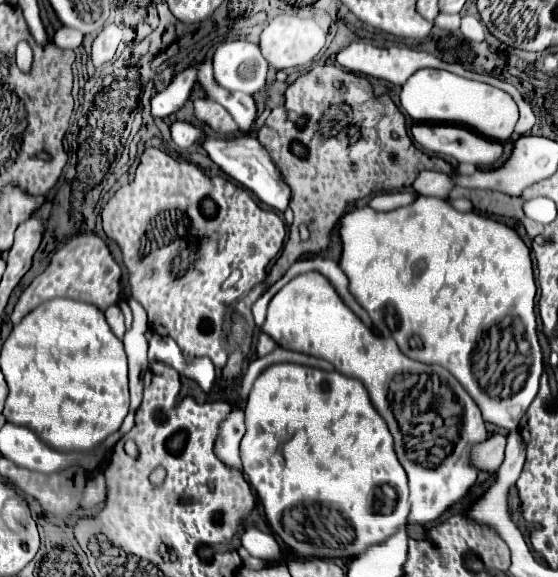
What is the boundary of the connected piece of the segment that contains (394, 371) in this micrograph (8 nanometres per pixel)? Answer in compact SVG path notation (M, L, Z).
M306 272L296 276L292 282L288 282L272 298L262 330L270 338L274 338L278 346L304 352L316 358L324 358L330 364L334 364L334 368L340 374L356 378L364 384L374 408L378 410L378 414L382 414L394 436L394 448L398 460L408 474L410 502L412 502L412 512L408 518L410 524L422 524L422 526L434 524L476 482L478 472L476 468L470 466L470 446L474 442L482 442L484 438L488 438L476 402L468 396L468 392L448 370L444 370L442 366L428 366L410 360L400 352L398 344L392 338L382 338L374 334L368 326L364 326L364 322L360 322L360 318L356 318L356 314L352 314L352 310L344 306L342 298L336 294L332 284L322 274Z

